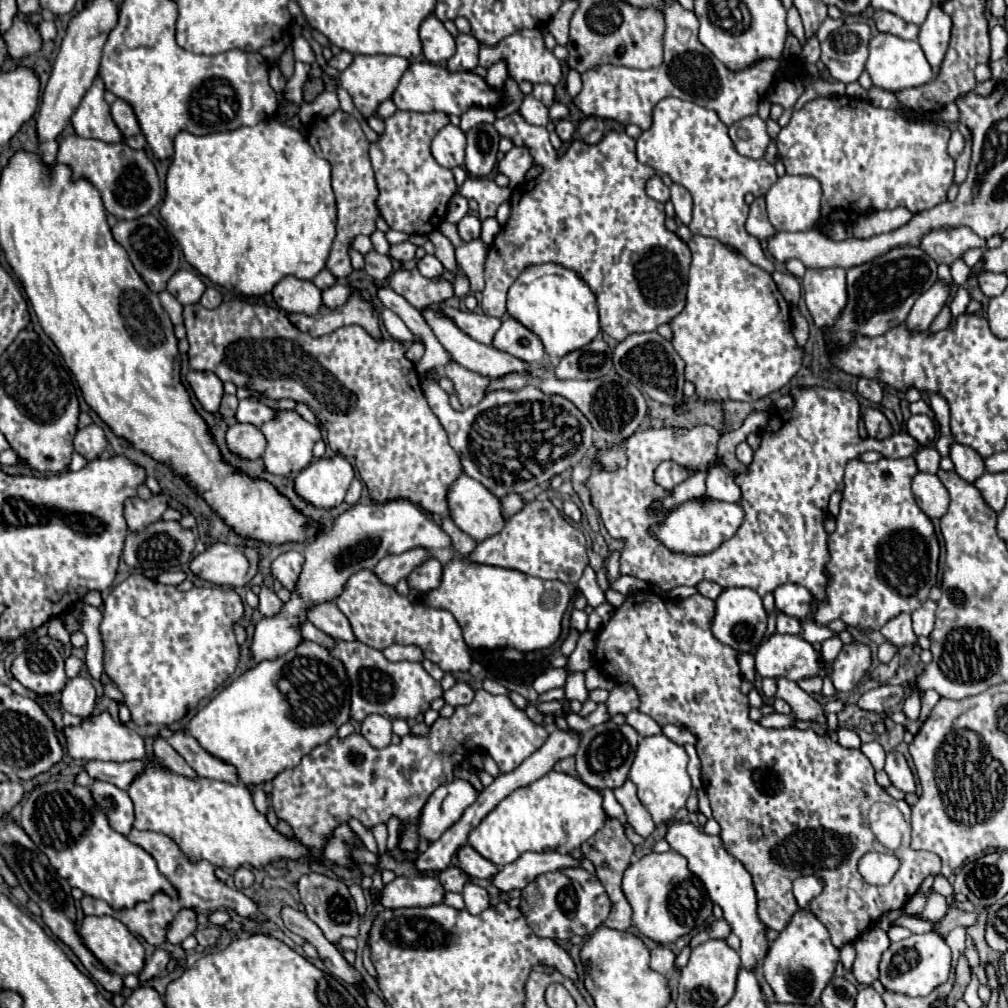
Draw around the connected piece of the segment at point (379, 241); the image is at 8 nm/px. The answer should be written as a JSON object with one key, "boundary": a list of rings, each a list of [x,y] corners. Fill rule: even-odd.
{"boundary":[[[374,231],[374,233],[370,235],[370,239],[372,239],[372,247],[374,247],[374,251],[378,251],[380,255],[386,255],[386,253],[388,253],[390,243],[386,241],[386,237],[384,237],[382,231]]]}

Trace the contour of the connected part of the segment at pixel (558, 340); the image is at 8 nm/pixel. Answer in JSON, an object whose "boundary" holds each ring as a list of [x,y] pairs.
{"boundary":[[[558,263],[526,267],[508,289],[506,307],[512,317],[542,339],[546,353],[556,359],[564,357],[564,353],[570,353],[572,349],[588,345],[600,331],[596,293],[576,271]]]}

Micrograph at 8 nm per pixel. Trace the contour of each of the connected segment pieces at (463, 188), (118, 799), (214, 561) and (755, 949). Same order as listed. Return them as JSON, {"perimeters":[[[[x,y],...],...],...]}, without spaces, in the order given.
{"perimeters":[[[[396,111],[392,117],[384,119],[384,133],[378,135],[376,143],[370,143],[370,161],[378,185],[376,207],[390,229],[404,231],[408,235],[428,235],[436,231],[440,223],[444,223],[448,203],[456,193],[466,199],[474,199],[480,205],[480,219],[494,217],[498,205],[510,199],[510,189],[498,187],[490,177],[466,177],[464,185],[458,185],[452,171],[438,165],[430,153],[430,143],[448,123],[446,113]]],[[[96,781],[92,785],[92,795],[96,797],[100,809],[104,809],[112,829],[116,829],[122,835],[128,835],[134,823],[134,805],[128,793],[112,783]]],[[[212,545],[204,553],[192,559],[190,569],[214,583],[214,585],[226,585],[226,587],[244,587],[252,581],[252,577],[258,571],[260,553],[254,547],[234,547],[234,545]]],[[[674,821],[668,825],[666,841],[670,847],[684,855],[688,859],[688,869],[700,877],[704,883],[710,899],[722,907],[724,919],[732,927],[732,933],[736,933],[742,941],[740,947],[740,957],[742,957],[742,967],[746,971],[754,971],[758,965],[762,965],[762,959],[768,953],[768,939],[766,939],[766,925],[758,917],[758,899],[756,899],[756,889],[752,885],[750,873],[744,869],[744,865],[734,859],[722,845],[718,835],[706,835],[700,827],[688,823],[688,821]]]]}

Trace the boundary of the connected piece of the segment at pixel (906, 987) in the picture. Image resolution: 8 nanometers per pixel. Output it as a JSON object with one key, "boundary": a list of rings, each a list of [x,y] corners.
{"boundary":[[[928,931],[922,935],[910,935],[904,941],[890,943],[890,947],[884,951],[882,961],[880,961],[880,983],[888,991],[904,993],[910,997],[928,995],[936,987],[948,981],[950,961],[952,961],[950,947],[942,939],[942,935],[938,935],[936,931]]]}

